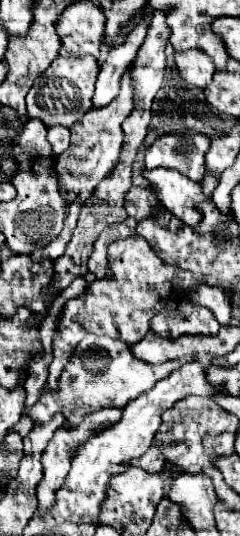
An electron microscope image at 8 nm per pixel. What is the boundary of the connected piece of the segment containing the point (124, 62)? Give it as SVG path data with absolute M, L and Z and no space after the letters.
M140 20L134 30L126 36L124 44L120 44L118 48L110 48L108 58L104 60L98 80L96 80L96 92L92 98L94 108L100 108L102 104L110 104L110 100L114 100L114 96L118 96L120 90L120 80L122 74L130 68L130 64L136 58L136 52L140 50L144 38L148 32L148 24L144 20Z

